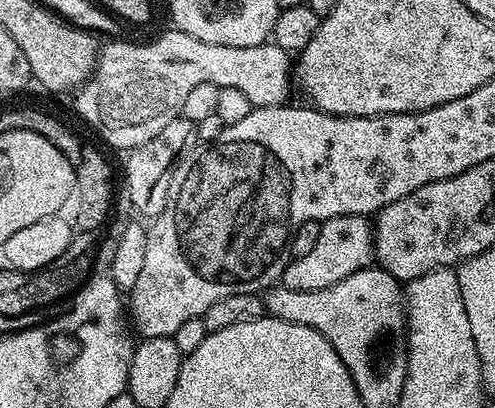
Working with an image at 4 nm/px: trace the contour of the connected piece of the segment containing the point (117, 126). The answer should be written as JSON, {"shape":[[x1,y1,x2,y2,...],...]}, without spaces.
{"shape":[[169,30,159,40,151,44,129,44,126,40,114,40,111,44,103,43,98,54,98,63,90,79,77,89,74,108,111,144,114,148,129,150,156,138,168,122,182,115,184,101,196,86,204,82,215,84,217,88,241,90,256,108,267,108,287,103,292,88,292,56,280,50,273,42,260,46,216,46,212,42,200,42,186,32]]}

